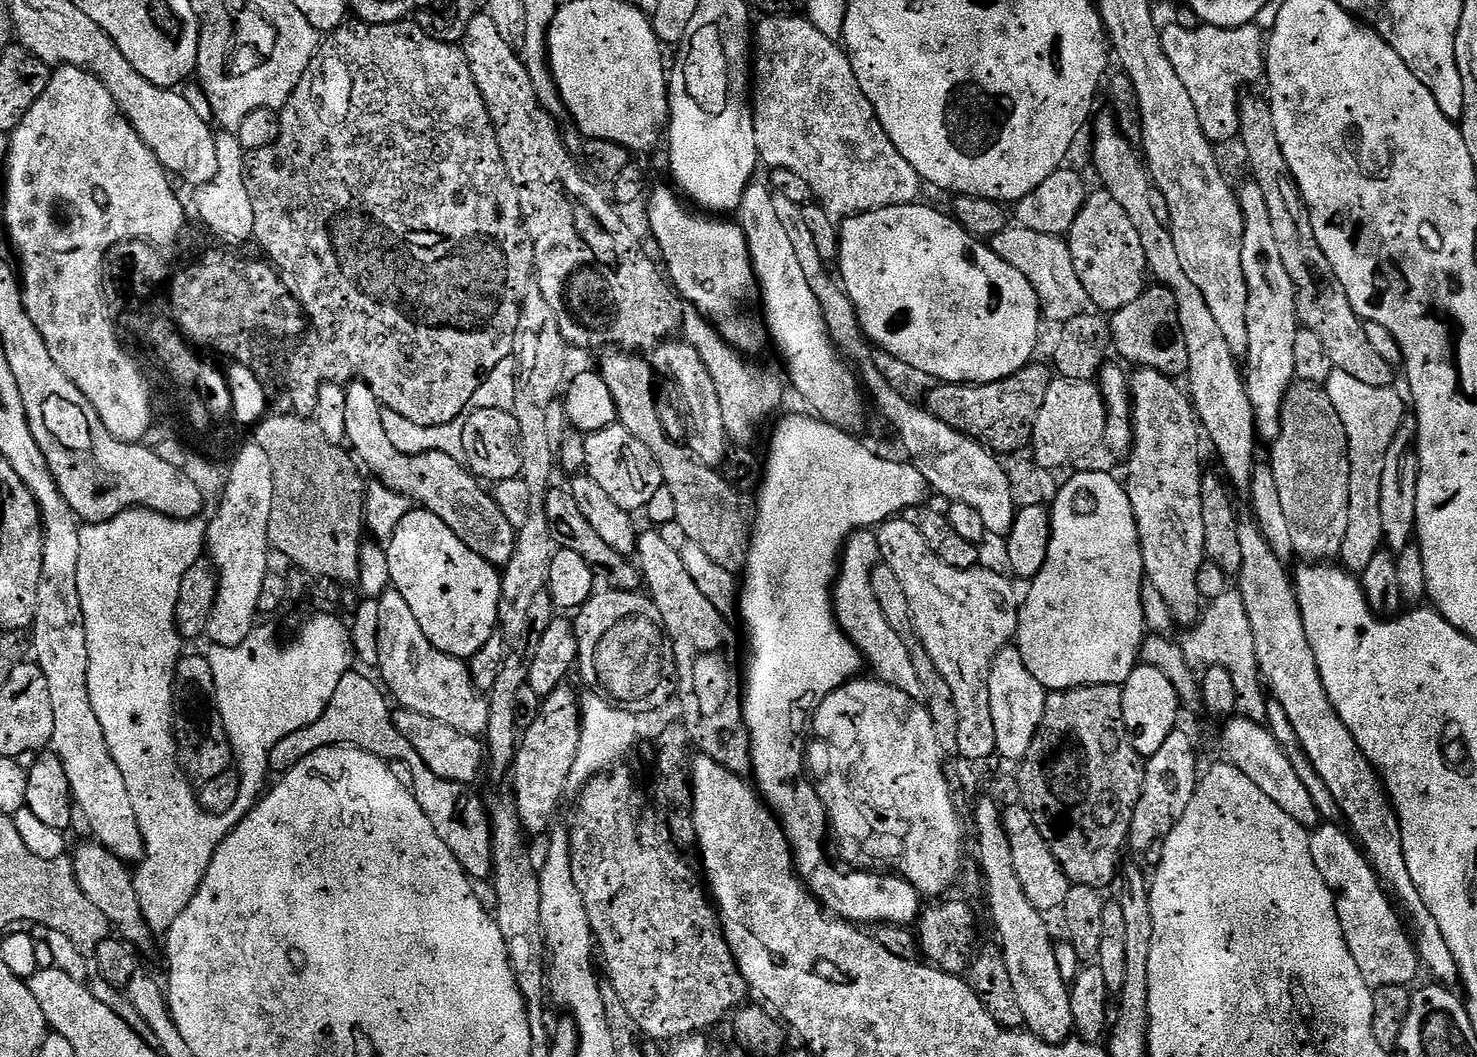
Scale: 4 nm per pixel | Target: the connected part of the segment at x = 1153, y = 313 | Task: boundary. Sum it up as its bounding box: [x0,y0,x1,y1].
[1111,286,1190,377]

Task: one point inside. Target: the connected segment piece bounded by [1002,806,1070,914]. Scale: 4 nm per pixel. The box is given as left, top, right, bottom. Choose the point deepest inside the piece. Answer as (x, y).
(1043, 881)

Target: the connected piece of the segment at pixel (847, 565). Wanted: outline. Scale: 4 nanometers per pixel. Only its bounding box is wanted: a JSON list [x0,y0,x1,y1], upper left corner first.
[834,530,915,684]

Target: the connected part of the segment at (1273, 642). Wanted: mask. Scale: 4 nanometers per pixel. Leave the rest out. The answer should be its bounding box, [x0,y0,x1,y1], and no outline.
[1238,520,1460,986]

